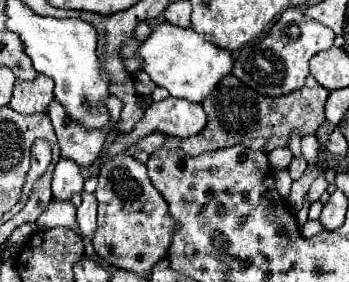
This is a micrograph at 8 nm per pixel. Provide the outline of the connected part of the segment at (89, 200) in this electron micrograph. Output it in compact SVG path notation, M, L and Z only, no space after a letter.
M82 193L82 205L76 209L76 225L84 239L92 241L96 233L96 199L92 193Z

